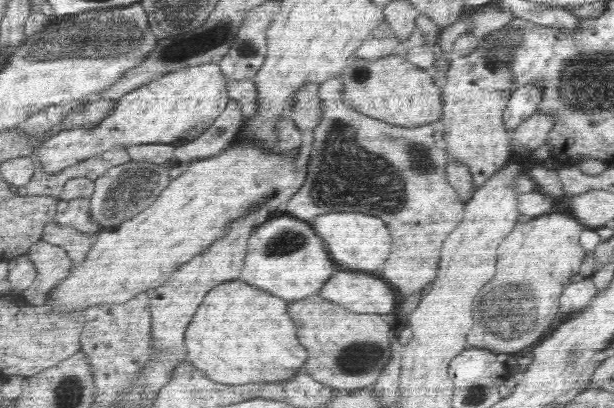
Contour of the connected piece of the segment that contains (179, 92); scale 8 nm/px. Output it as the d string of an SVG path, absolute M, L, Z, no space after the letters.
M217 62L167 73L139 90L124 94L99 124L91 128L61 129L47 138L37 152L37 162L48 174L57 174L99 152L111 151L111 148L147 143L176 145L195 140L213 124L230 101L226 80Z

